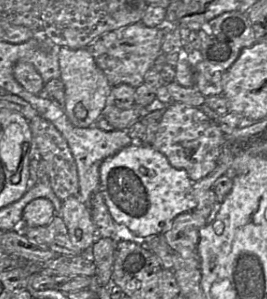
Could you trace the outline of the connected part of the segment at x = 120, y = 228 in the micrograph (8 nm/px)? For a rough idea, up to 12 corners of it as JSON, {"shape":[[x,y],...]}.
{"shape":[[98,190],[89,201],[97,236],[143,244],[116,223]]}

